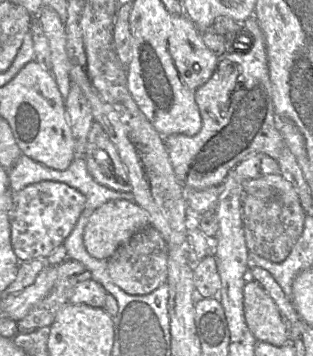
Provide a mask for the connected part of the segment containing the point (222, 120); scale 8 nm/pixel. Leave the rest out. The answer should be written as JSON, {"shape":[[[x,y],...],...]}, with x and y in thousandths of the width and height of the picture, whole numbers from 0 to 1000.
{"shape":[[[815,48],[764,65],[799,93],[808,121],[786,146],[725,149],[703,157],[681,213],[629,250],[623,281],[645,331],[642,365],[620,382],[553,376],[524,388],[559,489],[588,525],[649,534],[703,522],[732,486],[792,441],[850,433],[888,449],[914,410],[891,368],[891,337],[872,295],[843,93]]]}

